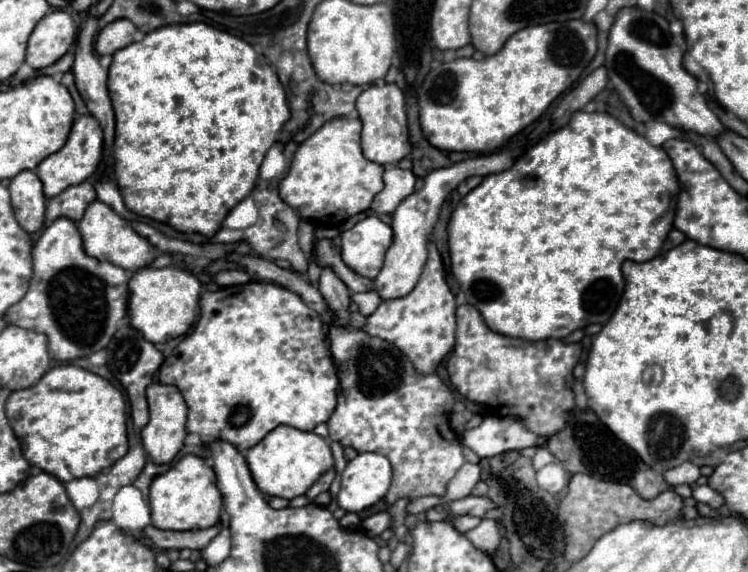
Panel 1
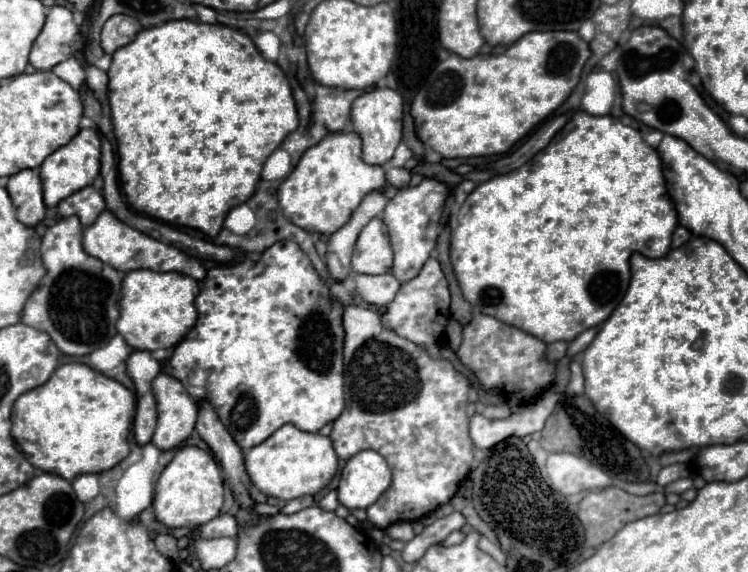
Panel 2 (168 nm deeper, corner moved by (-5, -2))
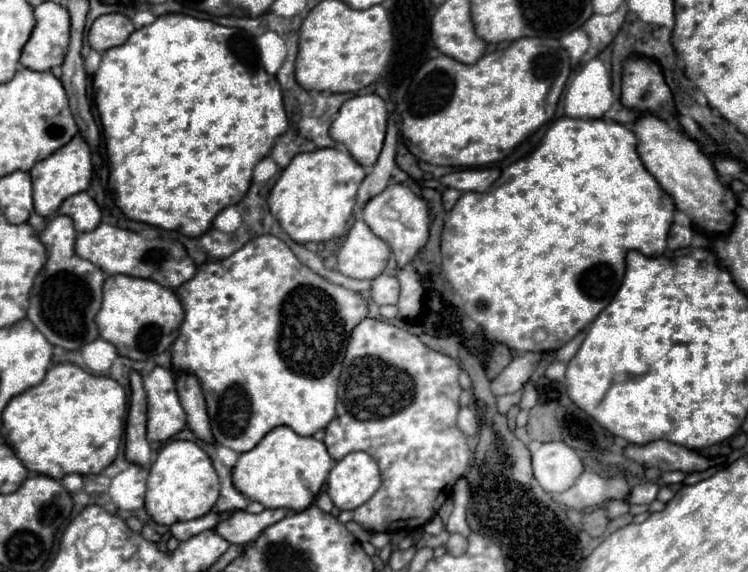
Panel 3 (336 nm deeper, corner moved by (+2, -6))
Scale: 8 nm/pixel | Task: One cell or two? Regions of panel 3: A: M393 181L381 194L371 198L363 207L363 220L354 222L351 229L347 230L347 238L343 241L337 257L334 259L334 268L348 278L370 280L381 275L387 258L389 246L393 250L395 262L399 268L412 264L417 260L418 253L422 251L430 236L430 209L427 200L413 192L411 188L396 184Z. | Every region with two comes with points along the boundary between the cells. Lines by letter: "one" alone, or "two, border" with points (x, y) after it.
A: two, border (363, 219), (368, 227), (388, 246)

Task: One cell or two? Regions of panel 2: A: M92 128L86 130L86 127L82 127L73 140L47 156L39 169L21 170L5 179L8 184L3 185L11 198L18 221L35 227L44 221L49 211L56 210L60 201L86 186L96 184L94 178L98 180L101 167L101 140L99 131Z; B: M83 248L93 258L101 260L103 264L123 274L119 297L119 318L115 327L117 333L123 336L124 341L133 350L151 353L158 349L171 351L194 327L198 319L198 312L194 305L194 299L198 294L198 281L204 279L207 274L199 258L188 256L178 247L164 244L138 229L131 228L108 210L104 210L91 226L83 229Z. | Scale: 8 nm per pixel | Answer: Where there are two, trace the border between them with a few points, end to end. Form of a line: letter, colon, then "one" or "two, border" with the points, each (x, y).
A: two, border (39, 169), (43, 204), (48, 211)
B: two, border (123, 274), (126, 271), (147, 268), (155, 271), (175, 271), (190, 275), (197, 281)

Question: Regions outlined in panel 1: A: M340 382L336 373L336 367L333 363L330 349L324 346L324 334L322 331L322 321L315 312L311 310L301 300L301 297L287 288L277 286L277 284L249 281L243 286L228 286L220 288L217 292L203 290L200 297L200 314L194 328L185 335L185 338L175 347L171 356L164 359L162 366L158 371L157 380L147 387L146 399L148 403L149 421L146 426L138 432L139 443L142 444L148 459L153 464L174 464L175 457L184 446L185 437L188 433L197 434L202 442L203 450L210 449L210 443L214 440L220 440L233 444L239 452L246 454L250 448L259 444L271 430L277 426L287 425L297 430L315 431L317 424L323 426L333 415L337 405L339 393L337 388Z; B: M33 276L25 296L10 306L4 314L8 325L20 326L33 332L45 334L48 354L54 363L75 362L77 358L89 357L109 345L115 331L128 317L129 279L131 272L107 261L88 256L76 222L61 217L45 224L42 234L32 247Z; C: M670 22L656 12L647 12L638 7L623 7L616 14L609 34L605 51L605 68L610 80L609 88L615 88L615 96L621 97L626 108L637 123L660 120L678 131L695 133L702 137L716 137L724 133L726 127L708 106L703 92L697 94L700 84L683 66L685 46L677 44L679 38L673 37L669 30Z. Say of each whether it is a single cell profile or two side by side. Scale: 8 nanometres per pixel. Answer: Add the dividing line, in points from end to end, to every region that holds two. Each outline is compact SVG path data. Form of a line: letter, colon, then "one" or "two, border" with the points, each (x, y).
A: two, border (156, 380), (160, 383), (174, 385), (184, 399), (187, 409), (185, 429), (188, 432)
B: one
C: one

